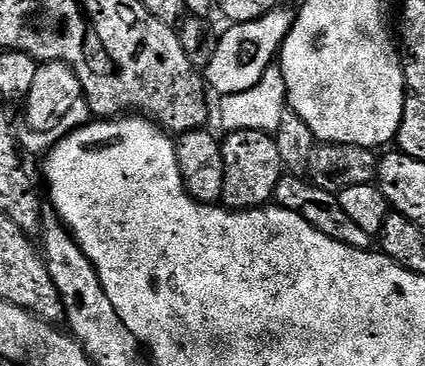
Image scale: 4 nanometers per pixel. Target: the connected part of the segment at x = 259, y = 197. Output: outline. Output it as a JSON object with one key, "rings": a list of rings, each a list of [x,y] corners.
{"rings":[[[239,130],[224,137],[221,145],[225,177],[220,203],[230,210],[244,210],[268,205],[273,200],[275,186],[281,181],[283,165],[279,158],[279,146],[268,132]]]}

